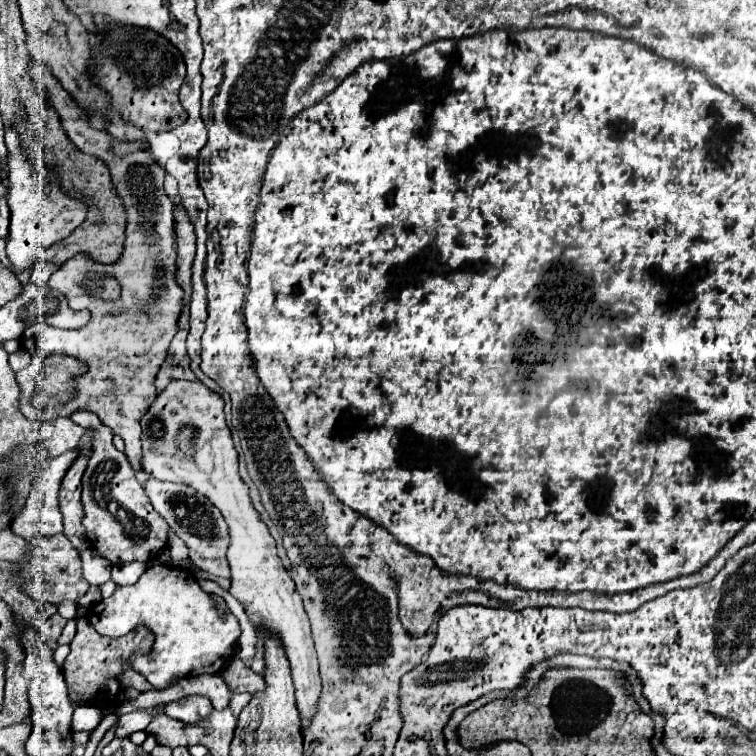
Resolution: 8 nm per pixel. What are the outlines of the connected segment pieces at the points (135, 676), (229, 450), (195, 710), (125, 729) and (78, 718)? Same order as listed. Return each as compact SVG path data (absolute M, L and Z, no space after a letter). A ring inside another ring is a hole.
M127 670L127 672L123 674L123 678L121 678L121 684L125 688L132 687L140 692L153 689L151 684L145 680L145 676L139 674L139 672L135 672L135 670Z
M171 380L167 388L157 394L155 402L149 406L141 420L143 428L143 470L153 474L157 480L169 480L195 488L199 494L207 496L223 514L229 524L231 544L227 550L227 560L231 566L231 594L243 604L249 616L255 616L257 628L263 634L277 638L285 652L293 674L297 708L303 718L315 712L315 702L321 692L321 680L317 672L317 656L309 632L309 620L295 590L295 582L283 568L281 558L275 550L275 540L271 538L267 526L261 522L249 500L249 488L239 478L237 470L237 450L231 440L231 430L223 416L223 398L209 390L199 380ZM183 426L197 428L197 440L177 444L177 436Z
M185 696L181 700L167 704L167 716L185 722L199 722L213 712L211 700L207 696Z
M139 712L139 714L123 714L119 718L119 725L116 729L116 737L130 737L133 732L147 728L151 722L149 712Z
M77 706L73 712L71 728L73 728L73 732L93 730L93 728L97 728L99 722L101 722L101 710L97 710L95 706Z

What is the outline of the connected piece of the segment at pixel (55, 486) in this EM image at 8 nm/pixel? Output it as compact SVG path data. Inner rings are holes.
M71 450L71 452L65 452L63 456L57 456L55 460L49 460L43 468L43 474L39 476L39 480L35 482L35 488L31 490L31 496L27 498L27 504L23 508L23 512L13 520L11 524L11 530L17 534L17 536L23 536L27 540L33 540L35 536L53 536L53 534L59 534L61 528L63 528L63 522L61 522L61 512L57 508L57 492L59 492L59 484L61 484L61 478L65 476L69 464L73 464L77 452Z

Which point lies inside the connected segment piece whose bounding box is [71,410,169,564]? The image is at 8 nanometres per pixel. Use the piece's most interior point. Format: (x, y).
(119, 521)

